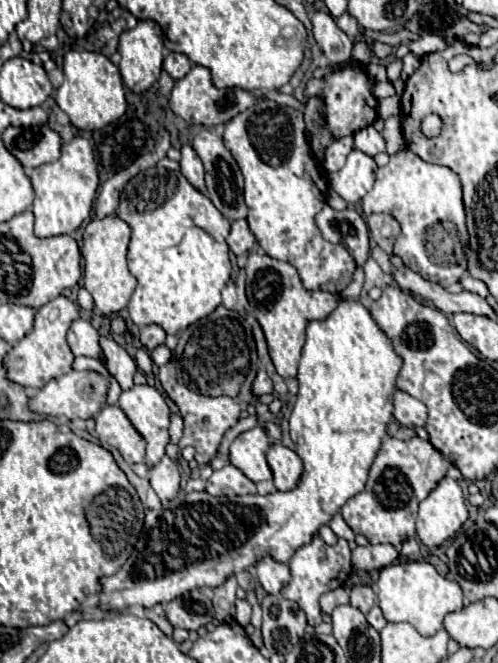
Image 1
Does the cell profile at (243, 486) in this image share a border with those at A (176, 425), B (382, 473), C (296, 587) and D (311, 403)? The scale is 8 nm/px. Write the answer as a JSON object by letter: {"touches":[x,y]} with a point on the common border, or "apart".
{"A":"apart","B":"apart","C":"apart","D":{"touches":[228,494]}}

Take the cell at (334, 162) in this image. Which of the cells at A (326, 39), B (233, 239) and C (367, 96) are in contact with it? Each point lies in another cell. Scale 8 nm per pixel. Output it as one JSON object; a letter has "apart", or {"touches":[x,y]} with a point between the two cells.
{"A":"apart","B":"apart","C":{"touches":[343,137]}}

